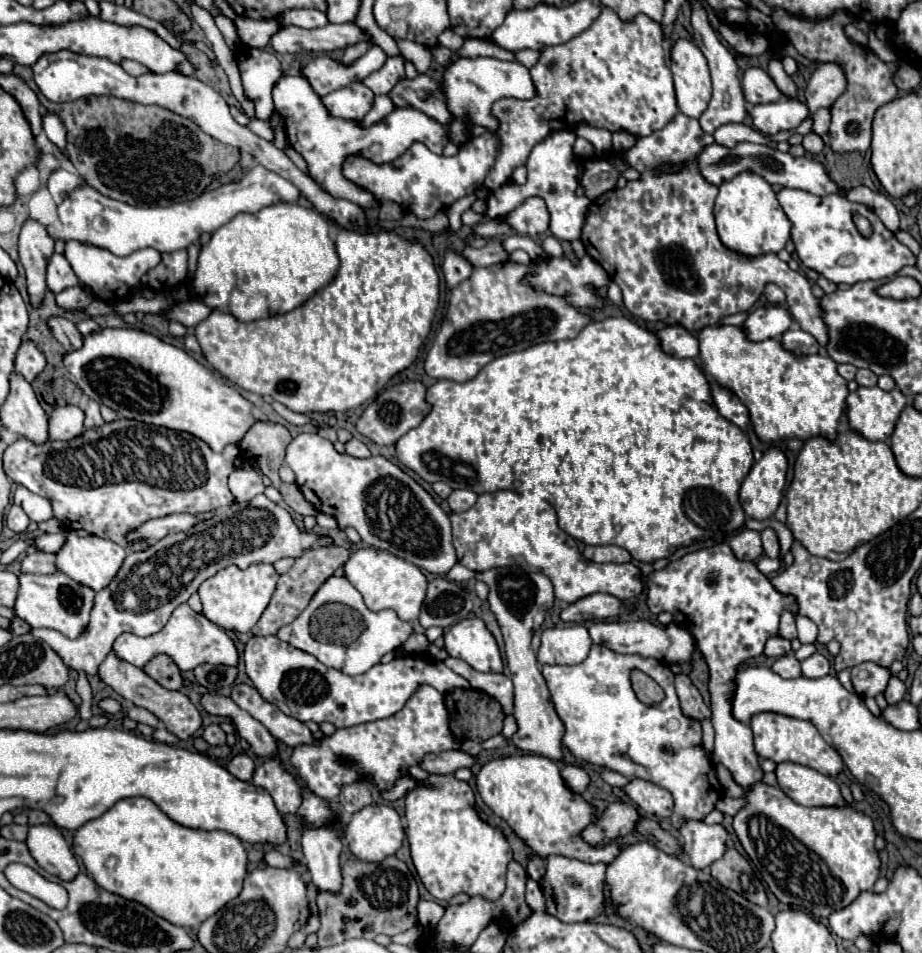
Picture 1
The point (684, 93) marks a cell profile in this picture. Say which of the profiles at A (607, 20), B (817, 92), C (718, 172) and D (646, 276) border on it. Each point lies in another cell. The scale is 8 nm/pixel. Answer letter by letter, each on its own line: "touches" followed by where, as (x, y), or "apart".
A: touches (673, 88)
B: apart
C: apart
D: touches (686, 115)

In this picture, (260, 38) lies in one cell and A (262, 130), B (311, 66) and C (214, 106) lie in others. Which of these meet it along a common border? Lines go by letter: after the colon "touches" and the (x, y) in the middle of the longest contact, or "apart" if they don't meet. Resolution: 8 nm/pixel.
A: apart
B: apart
C: apart

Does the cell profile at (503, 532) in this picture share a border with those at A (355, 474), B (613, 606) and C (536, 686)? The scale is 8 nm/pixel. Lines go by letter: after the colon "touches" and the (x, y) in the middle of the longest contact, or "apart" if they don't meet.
A: touches (452, 537)
B: touches (595, 592)
C: touches (524, 570)

